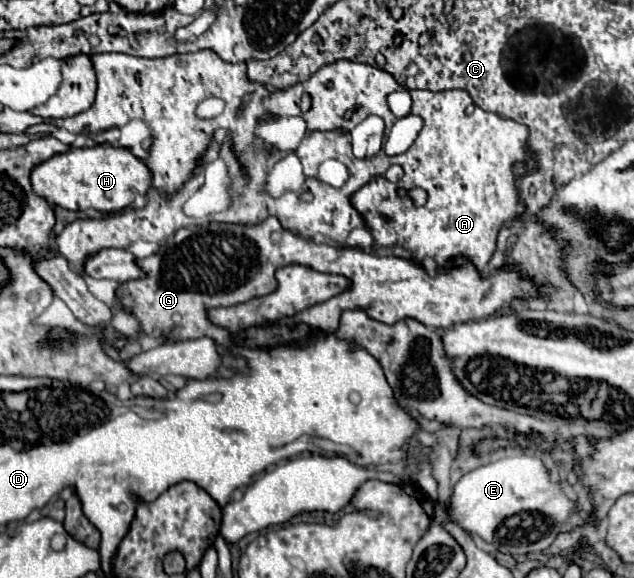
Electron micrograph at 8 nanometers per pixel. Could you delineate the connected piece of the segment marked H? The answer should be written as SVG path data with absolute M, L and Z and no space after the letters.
M93 146L93 148L69 148L63 154L55 154L31 170L33 192L45 198L51 206L67 210L95 208L99 212L113 212L129 206L135 200L135 192L145 196L151 188L149 168L135 158L129 150L117 146Z

